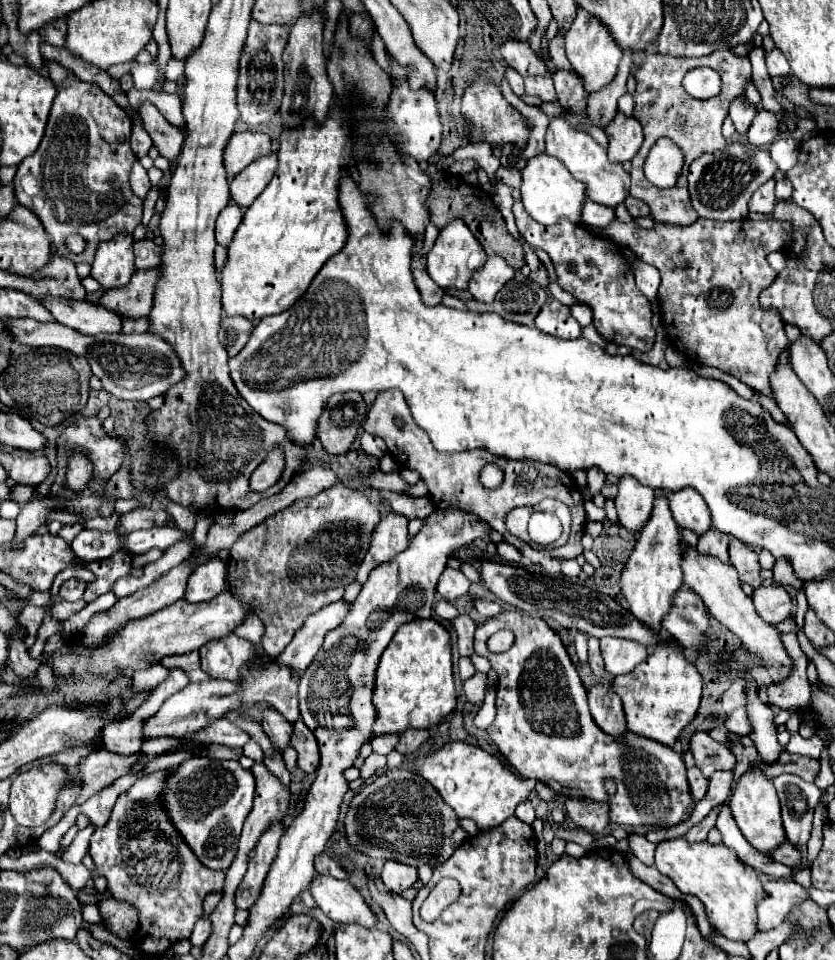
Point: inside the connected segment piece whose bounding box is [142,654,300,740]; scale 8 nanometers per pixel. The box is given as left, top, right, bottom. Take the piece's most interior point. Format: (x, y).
(266, 682)

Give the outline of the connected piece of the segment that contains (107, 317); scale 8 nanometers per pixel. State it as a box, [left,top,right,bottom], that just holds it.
[42,298,122,336]

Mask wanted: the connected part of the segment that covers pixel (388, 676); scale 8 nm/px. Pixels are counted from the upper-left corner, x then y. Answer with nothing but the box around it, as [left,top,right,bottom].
[368,618,456,740]

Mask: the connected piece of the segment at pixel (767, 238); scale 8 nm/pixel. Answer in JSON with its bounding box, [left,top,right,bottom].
[602,218,792,398]

